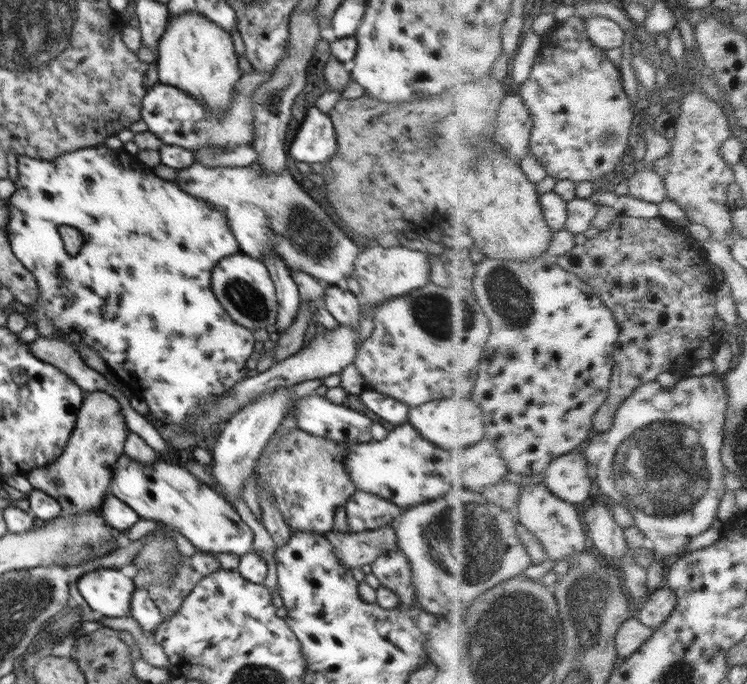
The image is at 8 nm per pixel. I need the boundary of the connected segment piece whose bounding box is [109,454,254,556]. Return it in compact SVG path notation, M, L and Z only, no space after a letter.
M122 454L113 467L109 493L128 504L139 517L170 524L205 554L240 556L253 550L254 532L234 510L234 505L200 482L188 469L180 466L180 462L142 464Z

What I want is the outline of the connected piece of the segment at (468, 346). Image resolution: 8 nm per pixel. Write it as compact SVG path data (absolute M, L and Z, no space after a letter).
M430 282L429 284L425 284L423 287L414 289L404 295L382 301L382 303L374 309L372 317L374 322L372 336L365 342L359 344L359 348L357 348L358 351L356 351L356 357L354 357L356 369L358 369L358 372L363 376L368 388L391 396L392 398L407 404L409 407L415 407L416 405L424 404L436 399L472 397L479 381L482 359L484 358L483 355L487 349L488 338L491 338L490 334L492 334L492 328L490 328L490 320L488 320L484 308L482 308L482 305L480 304L479 297L476 296L476 292L470 285L449 284L447 286L440 286Z

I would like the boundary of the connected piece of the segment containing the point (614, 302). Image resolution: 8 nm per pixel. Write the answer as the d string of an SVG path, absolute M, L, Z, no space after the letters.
M622 214L614 221L613 228L602 231L594 239L562 256L554 257L556 264L578 274L596 288L604 302L615 312L622 327L615 351L612 392L596 413L596 430L600 433L608 432L614 427L618 410L640 385L658 380L662 372L670 372L672 368L694 368L702 360L713 359L724 342L726 324L716 308L721 284L710 274L708 265L711 262L698 250L696 241L675 223L663 216L638 218Z

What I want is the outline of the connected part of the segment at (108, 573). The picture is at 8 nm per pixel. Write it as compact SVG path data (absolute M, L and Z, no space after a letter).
M100 568L86 571L76 582L88 606L103 616L130 616L130 601L134 582L120 569Z

